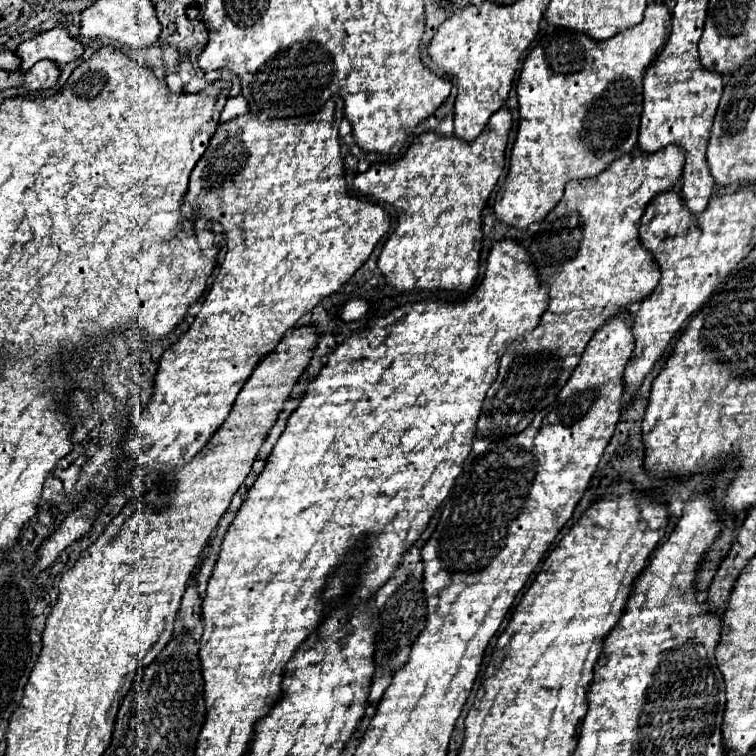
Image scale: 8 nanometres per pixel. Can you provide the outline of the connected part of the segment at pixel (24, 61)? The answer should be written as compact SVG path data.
M54 28L34 36L32 40L22 42L16 50L16 56L20 58L20 70L28 72L38 60L48 58L62 66L72 60L78 60L82 52L84 46L78 40L70 38L64 28Z

